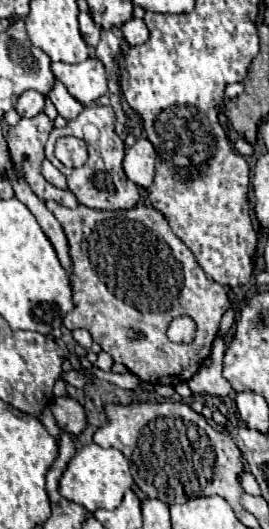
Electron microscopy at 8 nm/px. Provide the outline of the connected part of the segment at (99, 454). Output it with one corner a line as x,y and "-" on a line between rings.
92,442
84,446
80,452
76,452
76,456
68,462
68,468
58,480
58,492
64,498
82,504
90,512
94,512
98,508
106,508
106,510
118,508
126,488
132,488
132,484
134,482
130,476
130,466
124,454
118,452
116,448
102,448

